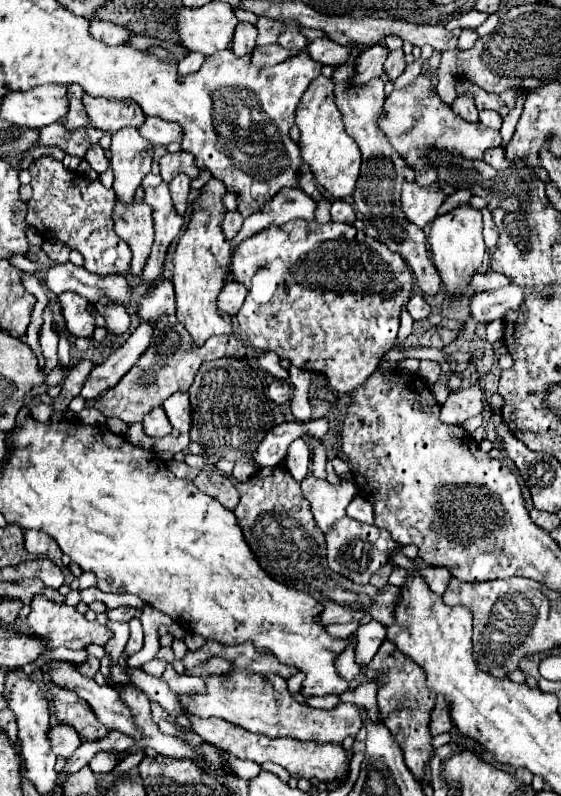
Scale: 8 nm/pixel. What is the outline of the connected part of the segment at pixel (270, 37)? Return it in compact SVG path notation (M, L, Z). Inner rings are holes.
M259 18L257 22L257 30L259 30L259 36L257 36L257 44L259 46L267 46L267 44L275 44L281 30L283 30L283 22L281 20L269 20L269 18Z

